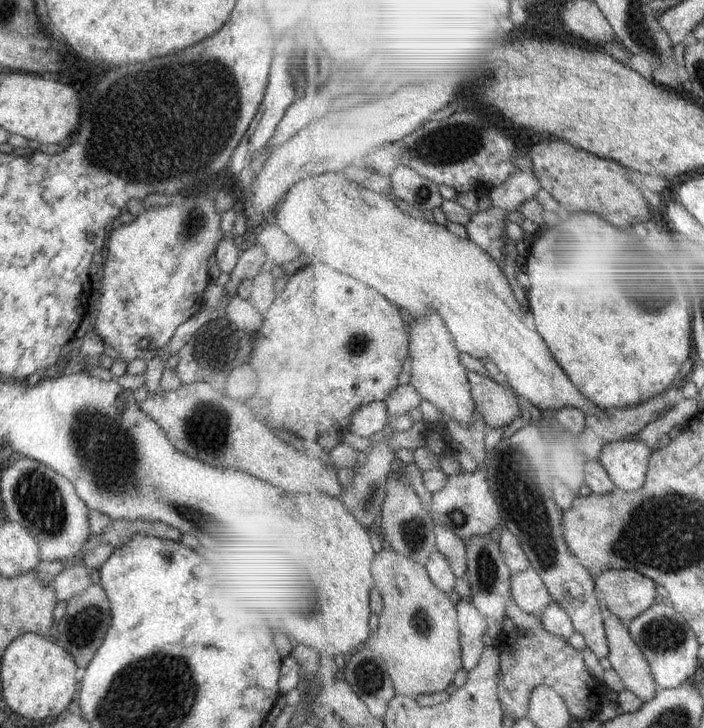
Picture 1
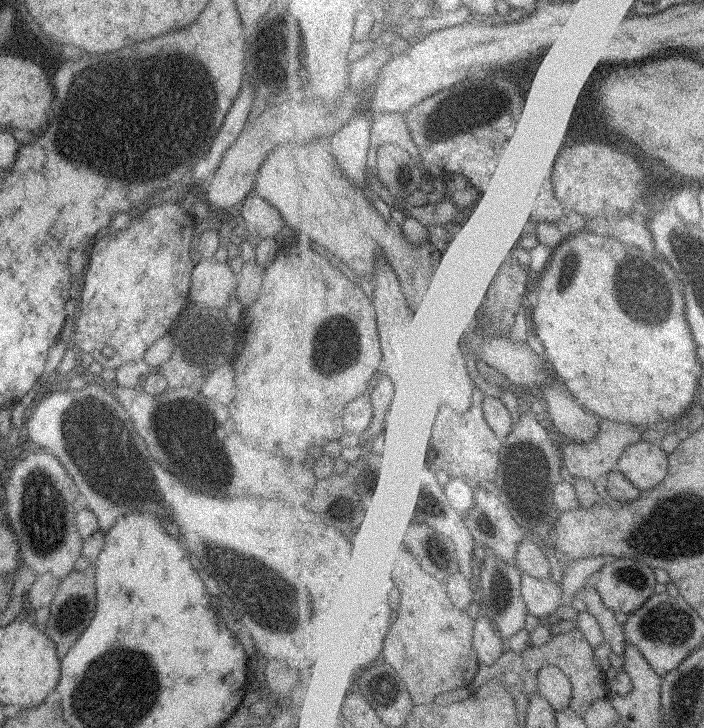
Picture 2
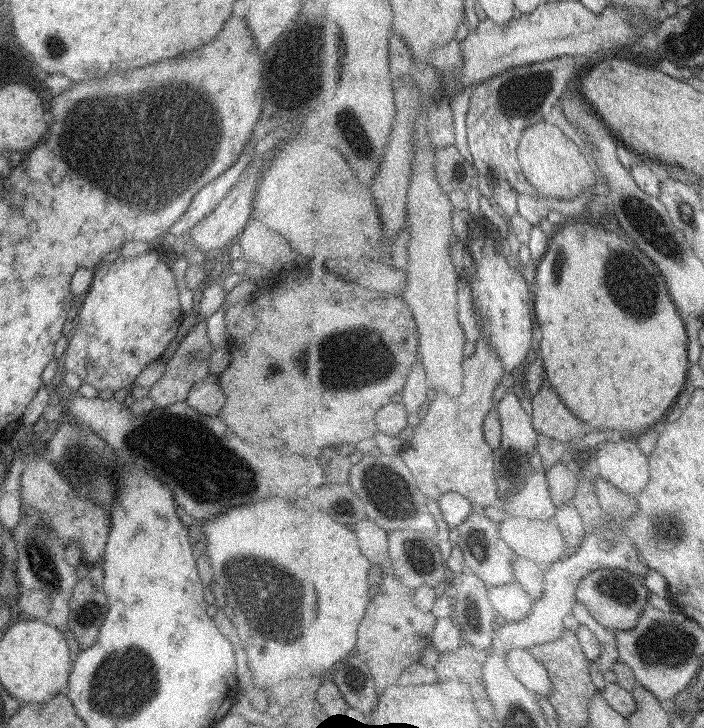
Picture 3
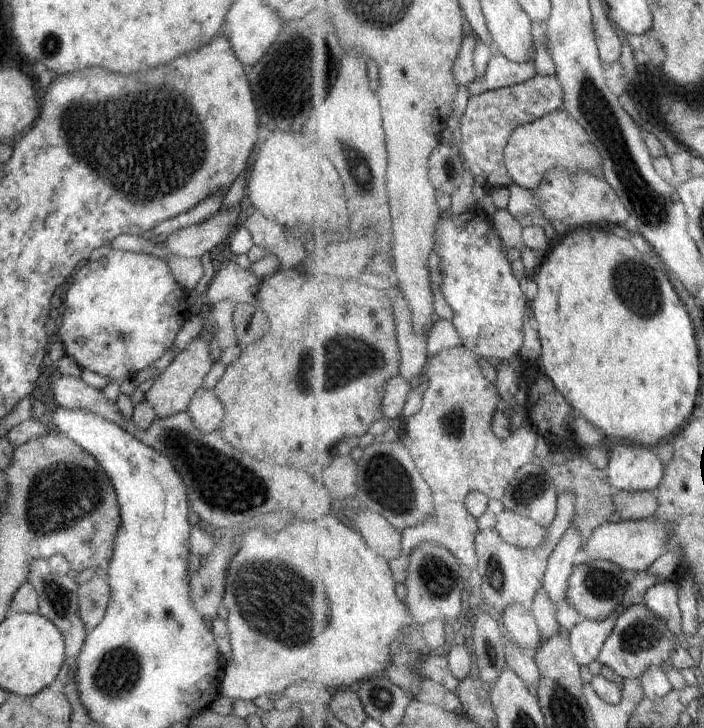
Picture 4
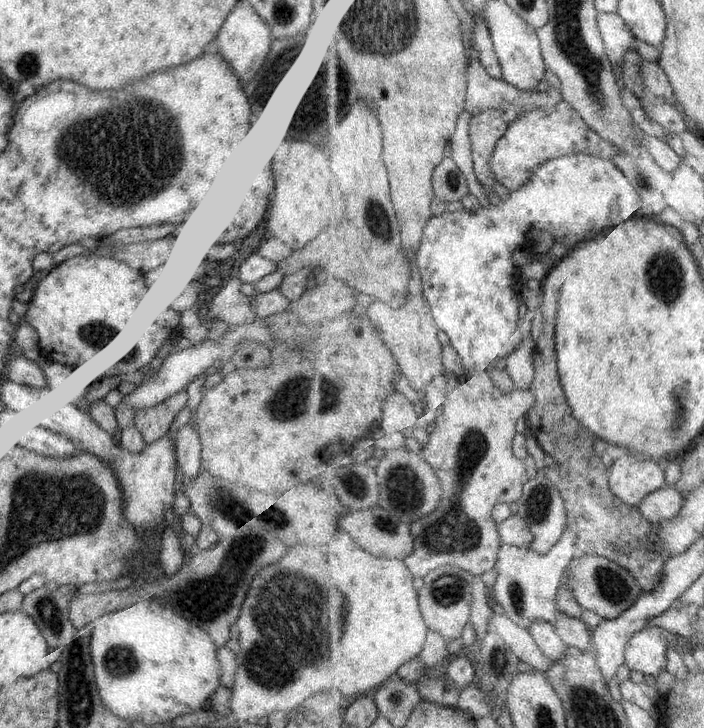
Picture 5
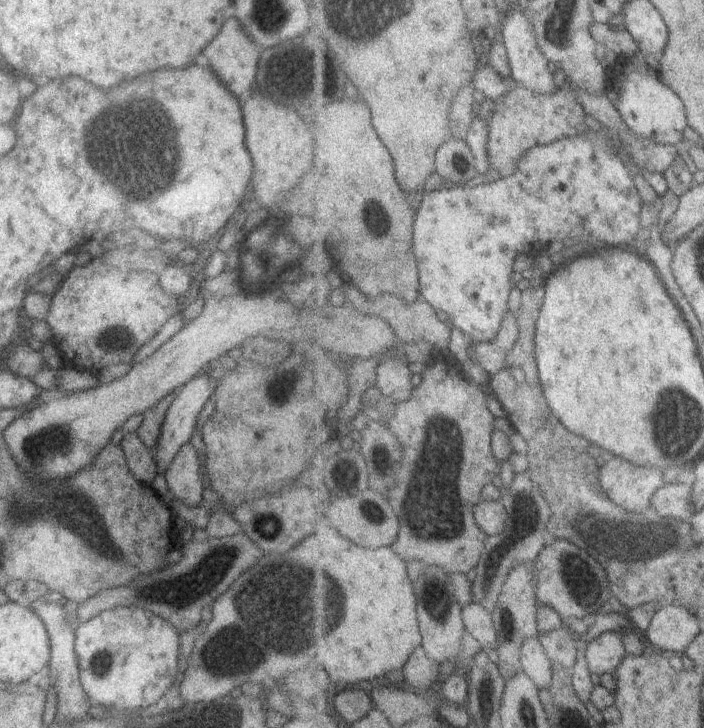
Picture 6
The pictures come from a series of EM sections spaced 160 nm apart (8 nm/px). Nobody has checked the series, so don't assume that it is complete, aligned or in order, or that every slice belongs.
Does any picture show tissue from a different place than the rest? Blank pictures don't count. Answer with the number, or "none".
none

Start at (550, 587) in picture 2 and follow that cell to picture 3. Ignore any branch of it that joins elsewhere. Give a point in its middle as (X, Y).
(511, 600)

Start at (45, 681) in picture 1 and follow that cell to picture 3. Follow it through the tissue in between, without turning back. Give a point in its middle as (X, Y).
(32, 661)

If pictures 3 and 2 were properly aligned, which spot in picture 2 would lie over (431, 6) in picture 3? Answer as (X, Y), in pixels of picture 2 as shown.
(392, 2)

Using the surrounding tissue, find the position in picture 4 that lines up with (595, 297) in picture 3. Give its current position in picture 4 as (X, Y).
(597, 293)

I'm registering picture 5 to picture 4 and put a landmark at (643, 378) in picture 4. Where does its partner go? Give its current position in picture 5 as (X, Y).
(653, 370)

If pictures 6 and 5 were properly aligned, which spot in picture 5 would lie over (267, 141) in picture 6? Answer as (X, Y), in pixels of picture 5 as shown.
(287, 164)

